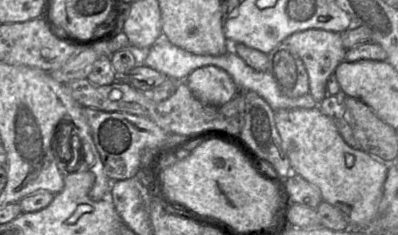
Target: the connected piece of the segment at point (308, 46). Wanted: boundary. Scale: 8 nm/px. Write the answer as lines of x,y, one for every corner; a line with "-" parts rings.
323,29
295,32
281,43
288,44
300,57
309,80
309,93
319,105
326,95
326,84
336,67
345,61
346,49
340,33

